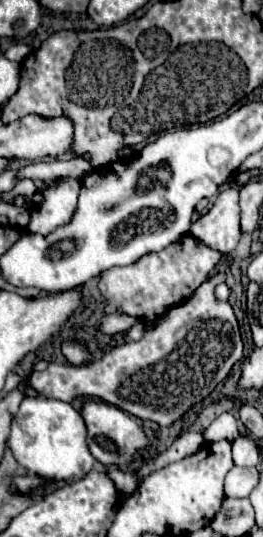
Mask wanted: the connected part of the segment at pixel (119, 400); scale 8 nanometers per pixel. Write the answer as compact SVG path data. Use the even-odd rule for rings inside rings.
M218 264L211 277L187 301L169 311L167 321L145 333L143 339L107 351L93 365L73 367L49 363L45 371L31 373L31 387L49 399L71 403L77 397L95 397L139 419L171 427L195 403L203 401L243 357L243 343L235 313L227 301L215 297L215 285L225 281L225 265Z

